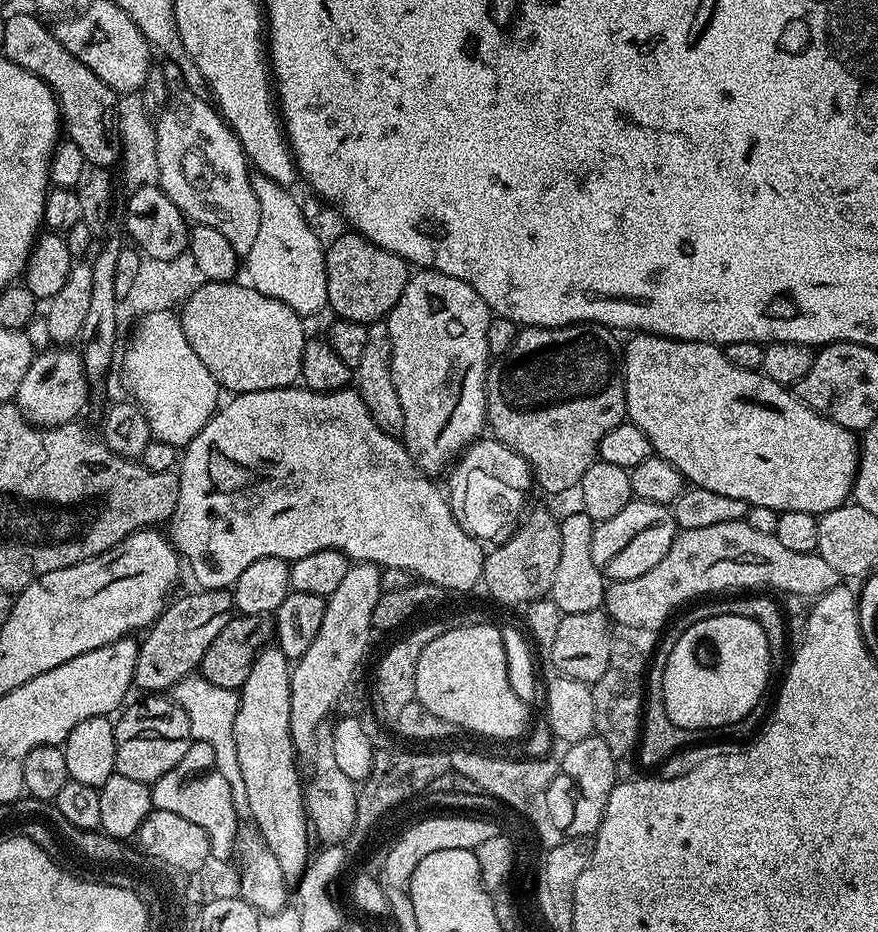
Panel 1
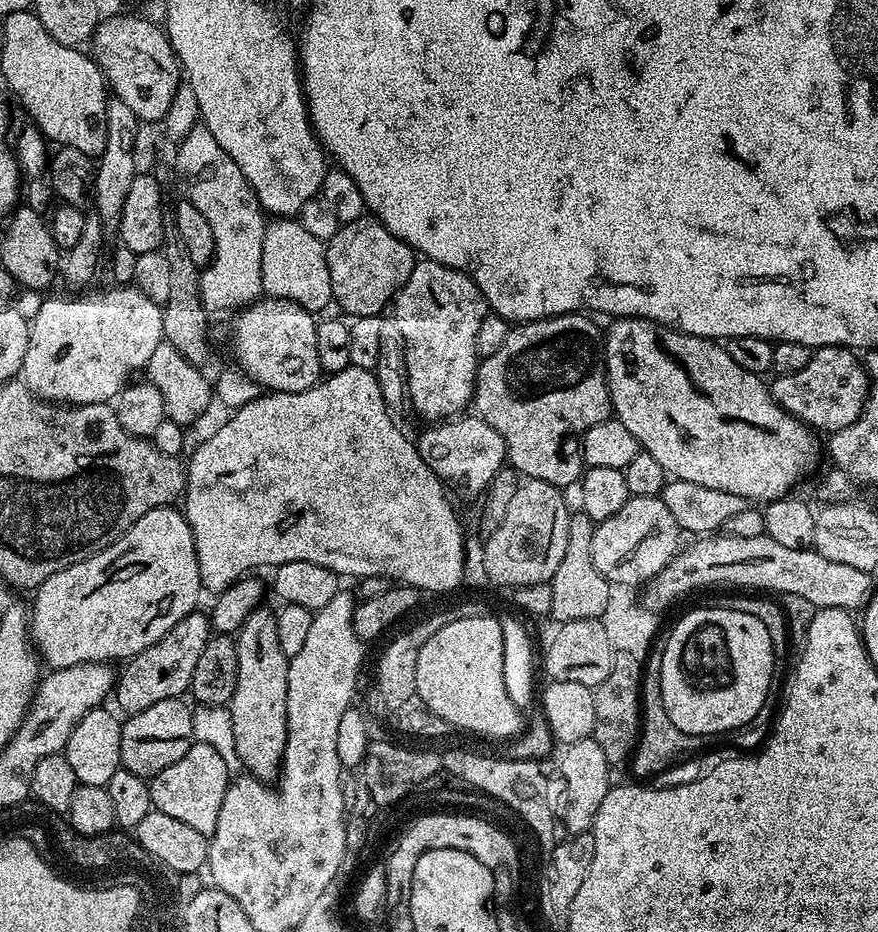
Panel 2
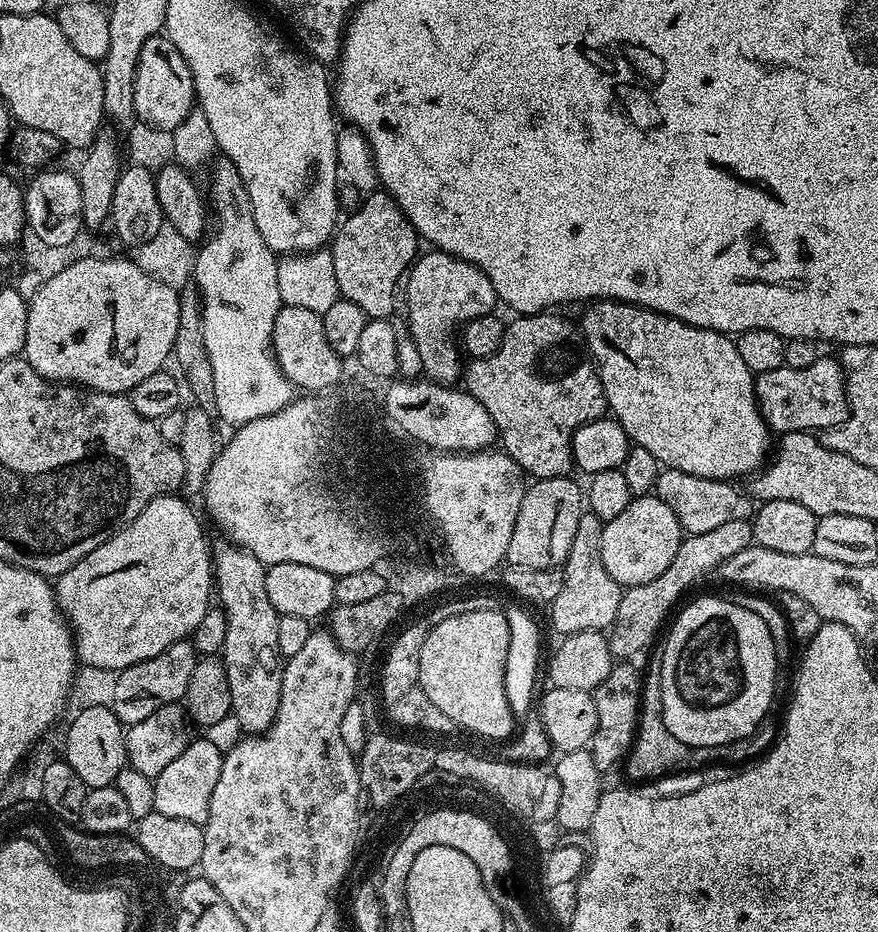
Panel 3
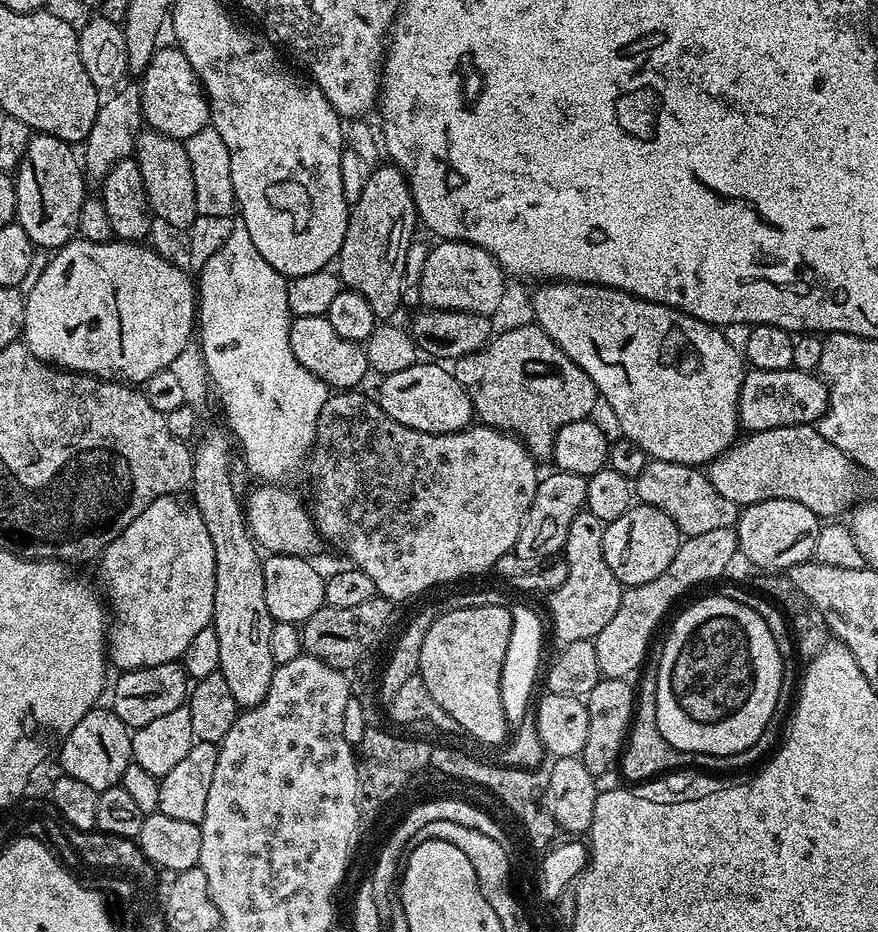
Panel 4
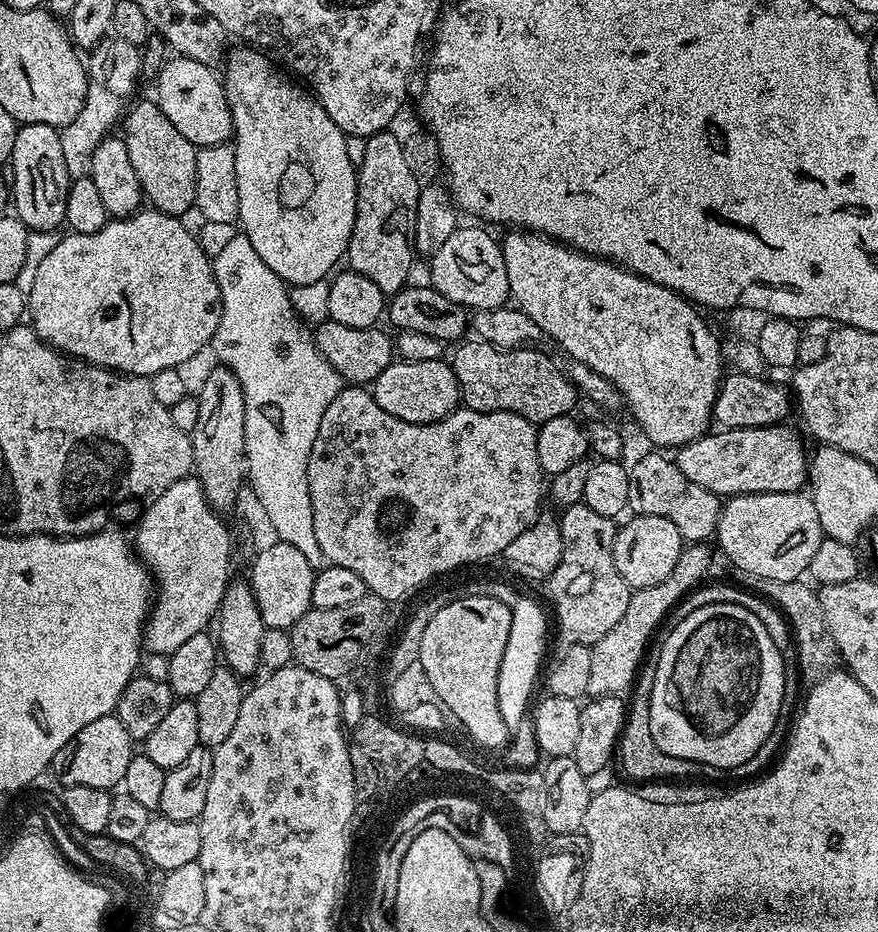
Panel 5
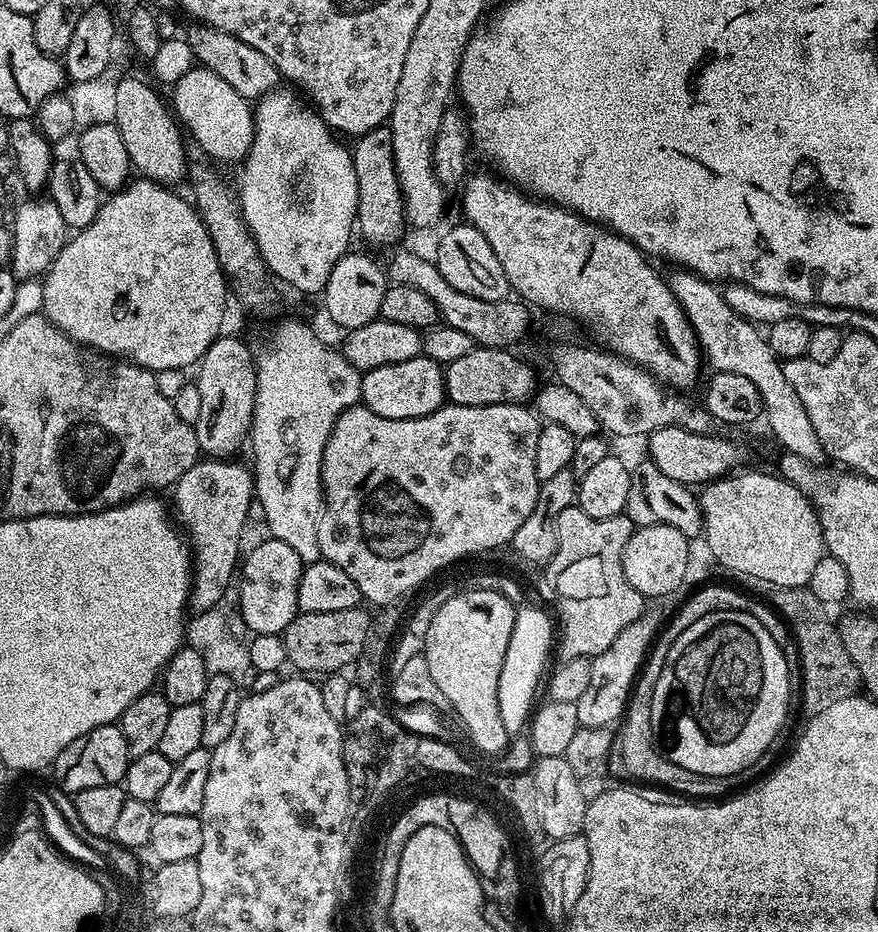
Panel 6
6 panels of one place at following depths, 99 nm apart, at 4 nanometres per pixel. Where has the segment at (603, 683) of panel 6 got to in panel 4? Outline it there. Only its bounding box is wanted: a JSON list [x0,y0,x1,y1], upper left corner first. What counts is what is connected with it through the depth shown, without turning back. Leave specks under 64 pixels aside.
[594,527,737,680]

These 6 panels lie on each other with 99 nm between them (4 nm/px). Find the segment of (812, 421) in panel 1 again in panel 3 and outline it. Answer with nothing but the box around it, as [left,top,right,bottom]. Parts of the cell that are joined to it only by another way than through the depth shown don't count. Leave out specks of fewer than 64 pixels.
[578,300,770,481]

